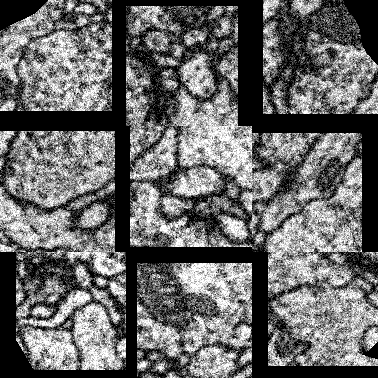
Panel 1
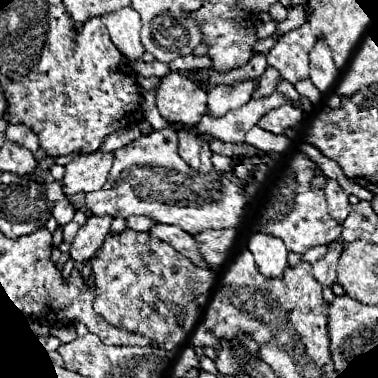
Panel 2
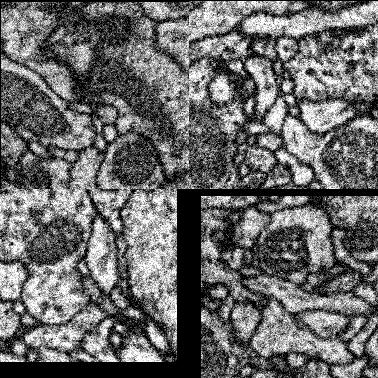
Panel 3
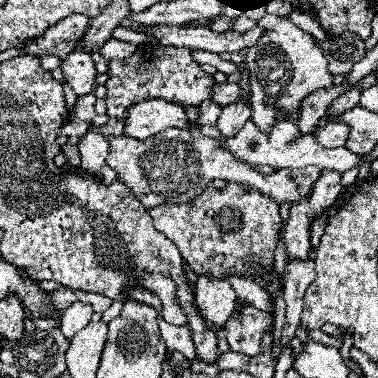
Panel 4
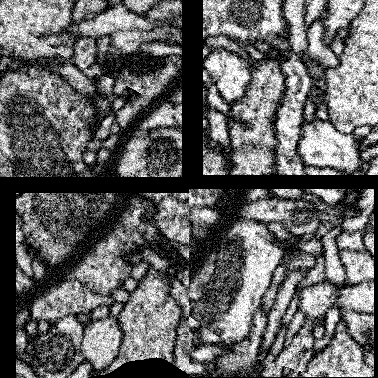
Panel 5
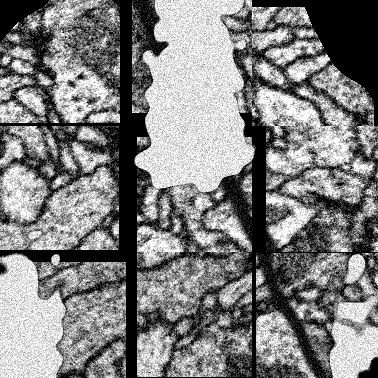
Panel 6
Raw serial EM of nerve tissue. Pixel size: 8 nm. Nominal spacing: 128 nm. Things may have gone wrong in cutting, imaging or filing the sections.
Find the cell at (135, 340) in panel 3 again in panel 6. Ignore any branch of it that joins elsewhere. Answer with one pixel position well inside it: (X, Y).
(152, 352)

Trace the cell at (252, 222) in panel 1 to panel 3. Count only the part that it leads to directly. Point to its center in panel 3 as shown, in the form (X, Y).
(326, 324)

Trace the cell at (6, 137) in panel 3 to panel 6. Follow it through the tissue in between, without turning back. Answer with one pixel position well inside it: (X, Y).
(0, 89)

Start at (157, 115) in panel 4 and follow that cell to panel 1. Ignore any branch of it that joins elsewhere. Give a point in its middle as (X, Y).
(198, 74)

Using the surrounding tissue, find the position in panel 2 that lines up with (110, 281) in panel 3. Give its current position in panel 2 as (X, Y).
(337, 185)

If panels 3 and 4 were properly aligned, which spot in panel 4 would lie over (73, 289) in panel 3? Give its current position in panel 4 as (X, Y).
(269, 314)

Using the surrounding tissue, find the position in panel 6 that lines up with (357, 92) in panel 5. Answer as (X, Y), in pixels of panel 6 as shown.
(208, 362)

